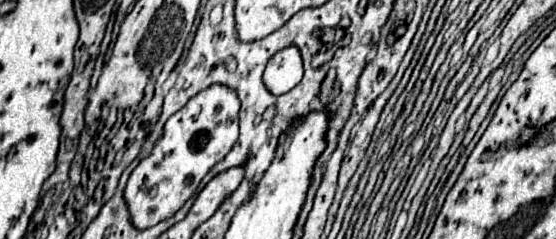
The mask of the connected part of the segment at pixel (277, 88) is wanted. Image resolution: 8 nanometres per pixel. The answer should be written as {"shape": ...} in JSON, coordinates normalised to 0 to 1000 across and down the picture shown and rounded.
{"shape":[[[520,192],[505,218],[498,218],[477,285],[473,351],[480,377],[495,402],[520,385],[531,368],[545,326],[545,259],[538,234],[538,209],[531,192]]]}

